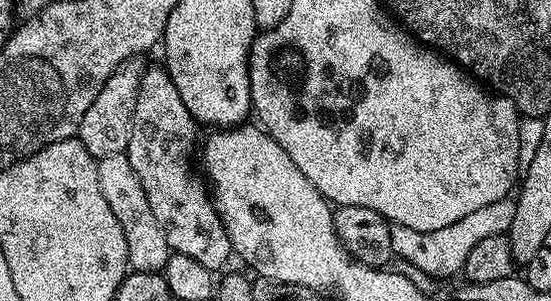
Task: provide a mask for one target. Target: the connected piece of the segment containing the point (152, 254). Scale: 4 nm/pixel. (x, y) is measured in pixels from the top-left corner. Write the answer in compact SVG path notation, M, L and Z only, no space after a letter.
M125 153L107 155L98 160L97 170L99 187L103 187L103 199L107 199L107 207L111 207L115 219L119 219L119 227L123 227L123 239L127 239L130 270L161 273L171 250L163 235L163 227L159 227L159 219L155 219L155 214L151 212L151 203L147 203L143 183L139 175L135 175L135 167L131 167L131 159Z

